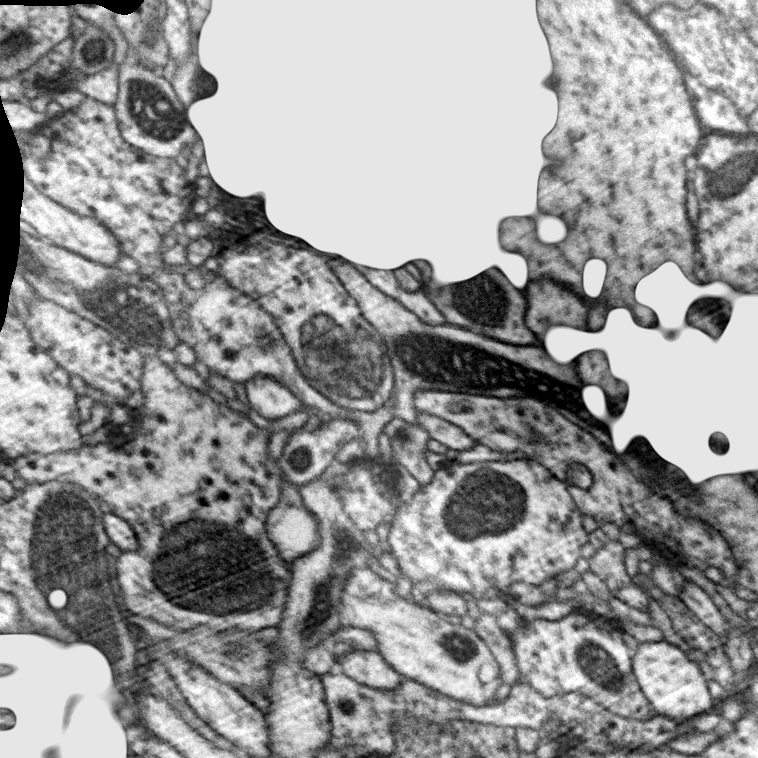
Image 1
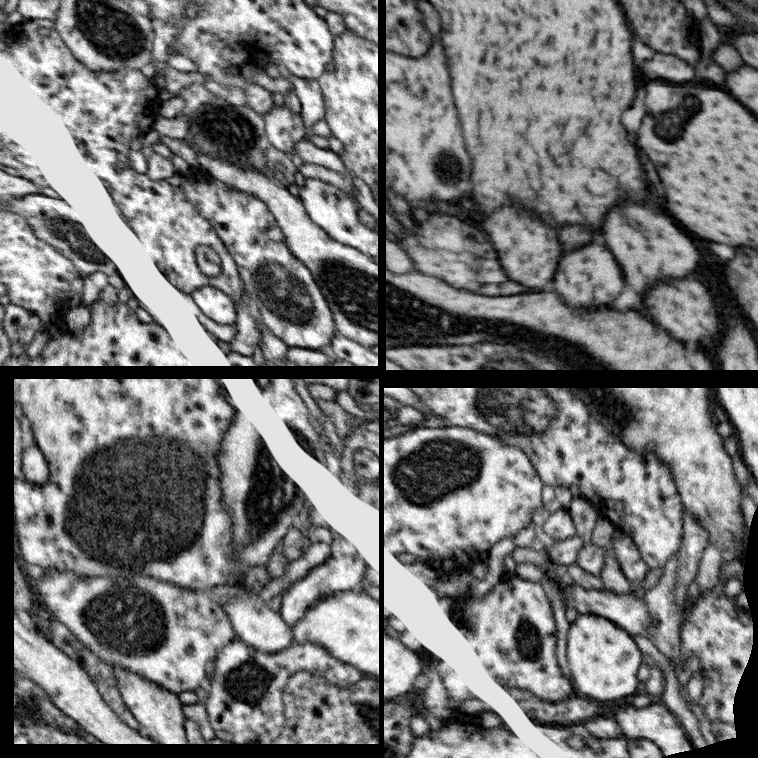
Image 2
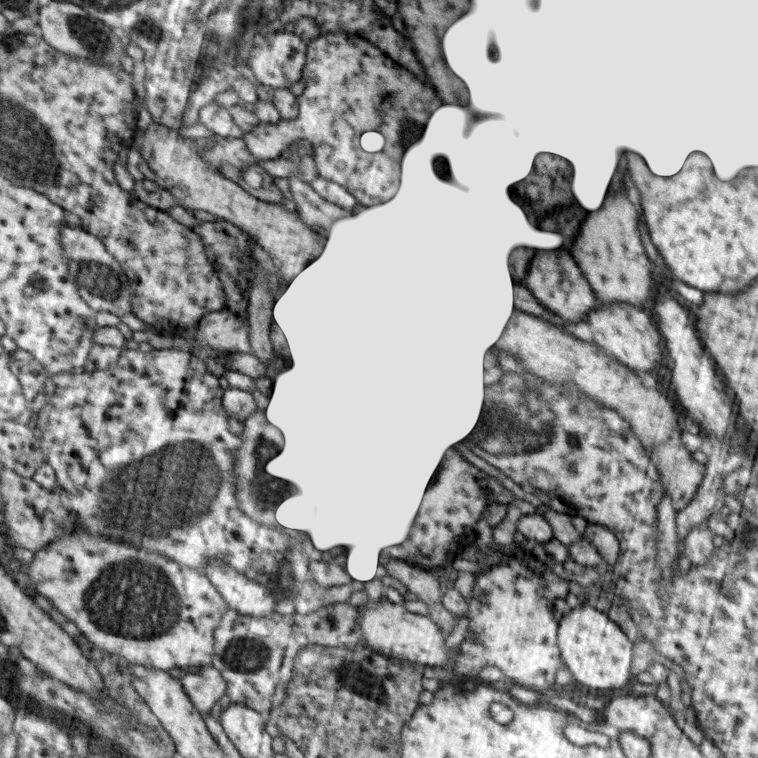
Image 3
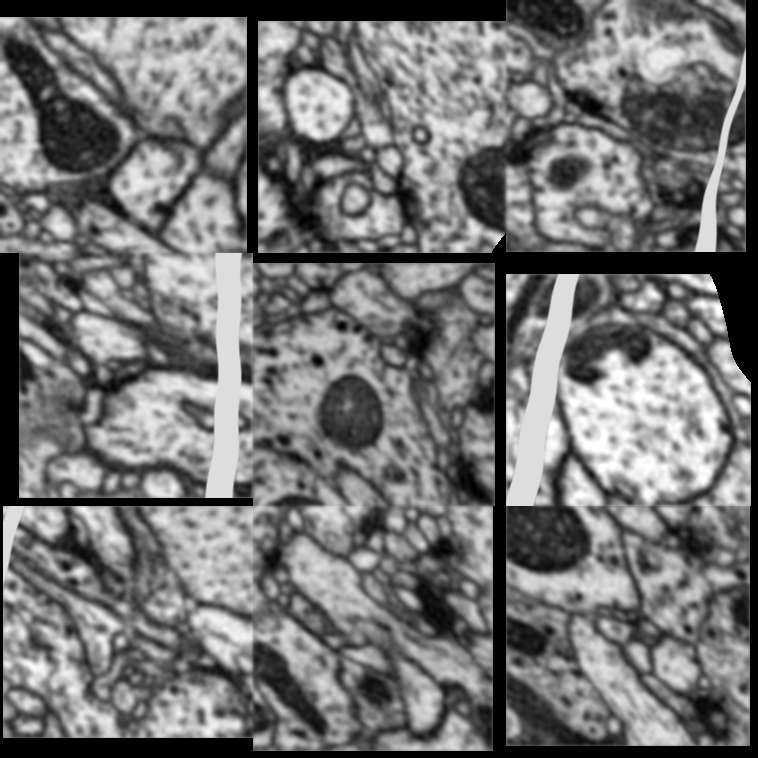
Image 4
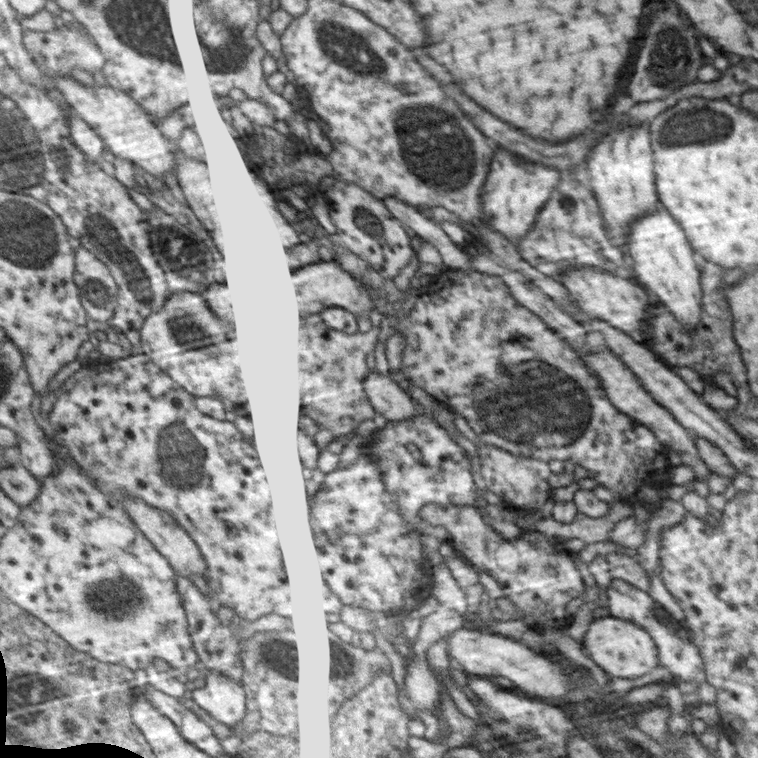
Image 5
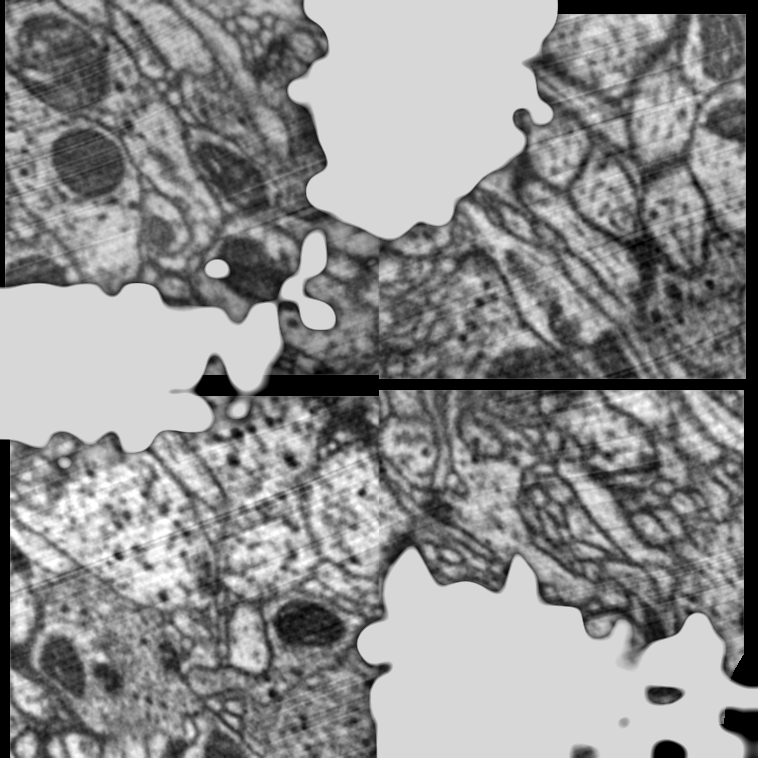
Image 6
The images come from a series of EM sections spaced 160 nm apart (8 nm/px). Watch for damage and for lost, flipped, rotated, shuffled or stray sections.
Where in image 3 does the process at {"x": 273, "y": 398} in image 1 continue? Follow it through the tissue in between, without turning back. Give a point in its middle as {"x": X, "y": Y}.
{"x": 224, "y": 330}

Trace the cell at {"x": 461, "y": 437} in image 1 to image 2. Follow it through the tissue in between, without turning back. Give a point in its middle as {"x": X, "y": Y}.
{"x": 364, "y": 357}

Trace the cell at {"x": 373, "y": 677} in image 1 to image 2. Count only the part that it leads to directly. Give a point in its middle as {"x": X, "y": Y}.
{"x": 253, "y": 622}

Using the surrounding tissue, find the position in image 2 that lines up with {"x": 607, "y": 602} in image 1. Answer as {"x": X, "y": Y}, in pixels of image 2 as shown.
{"x": 550, "y": 570}

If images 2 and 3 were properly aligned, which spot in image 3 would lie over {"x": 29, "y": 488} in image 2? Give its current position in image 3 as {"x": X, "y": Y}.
{"x": 48, "y": 492}

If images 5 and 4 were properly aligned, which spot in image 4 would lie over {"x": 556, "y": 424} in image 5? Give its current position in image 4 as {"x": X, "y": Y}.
{"x": 713, "y": 122}

